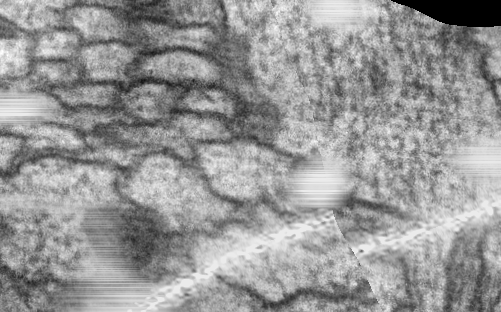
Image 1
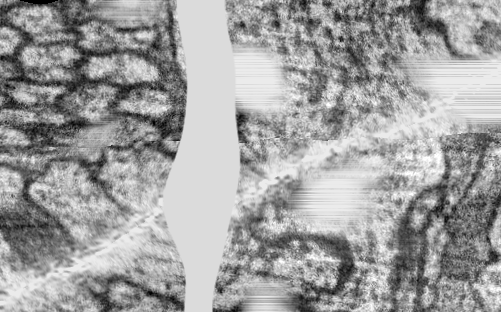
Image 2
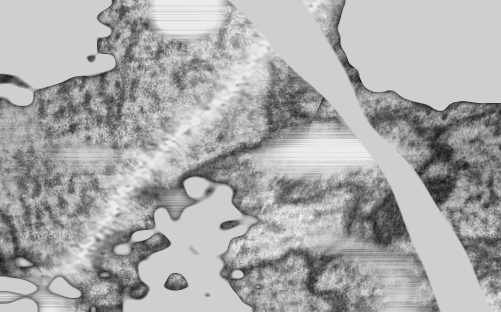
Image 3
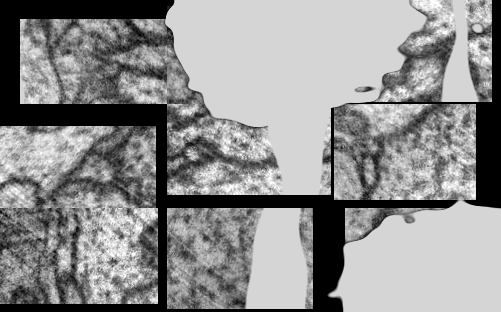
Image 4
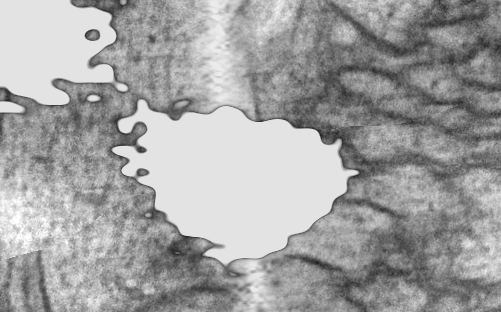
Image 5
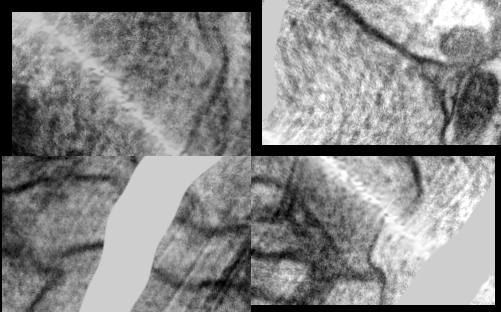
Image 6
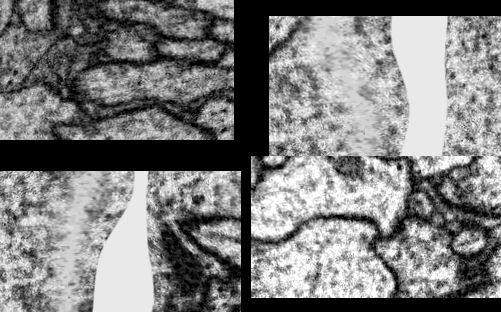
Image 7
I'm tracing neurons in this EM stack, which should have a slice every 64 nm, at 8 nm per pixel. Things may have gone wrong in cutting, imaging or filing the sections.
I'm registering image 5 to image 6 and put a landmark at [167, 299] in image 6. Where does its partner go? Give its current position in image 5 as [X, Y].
[278, 285]

